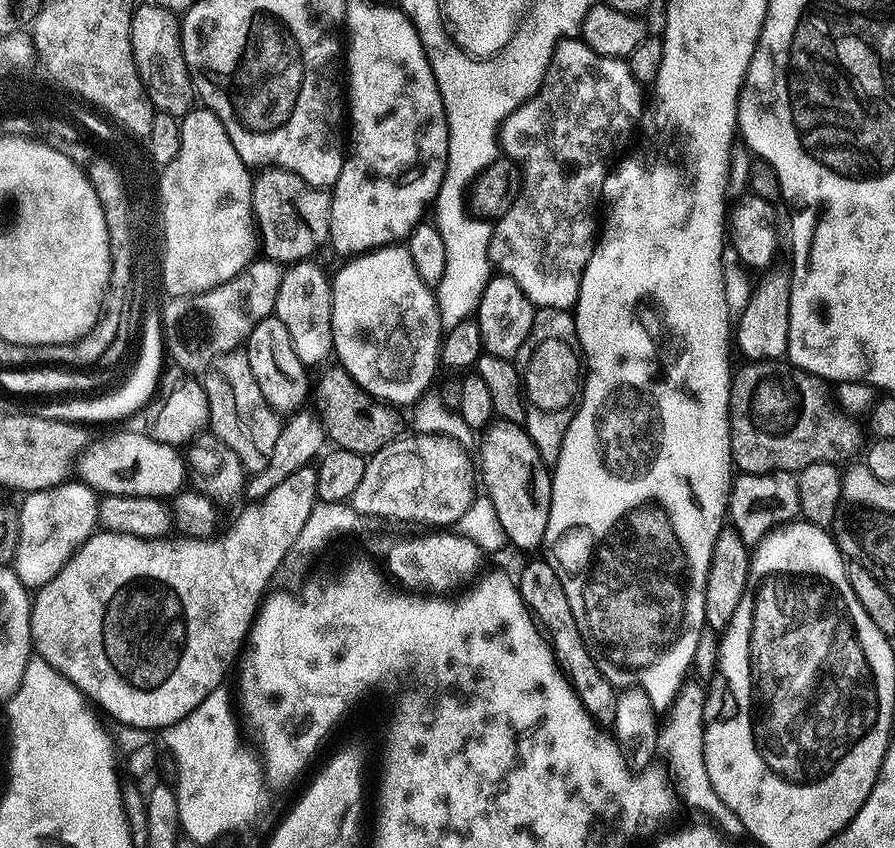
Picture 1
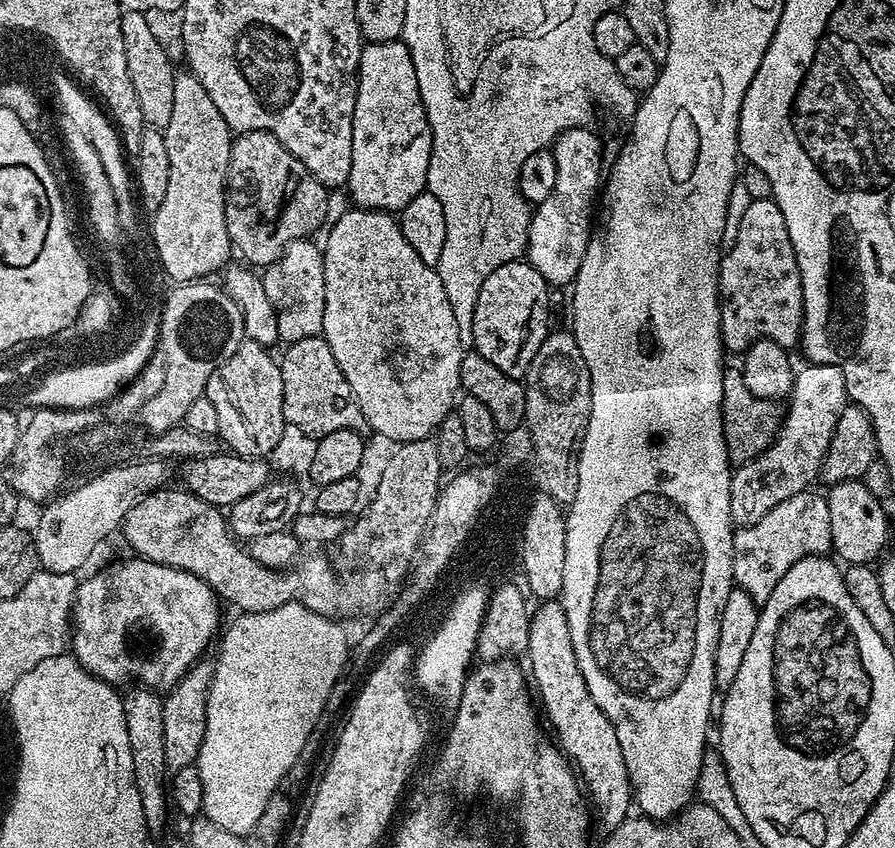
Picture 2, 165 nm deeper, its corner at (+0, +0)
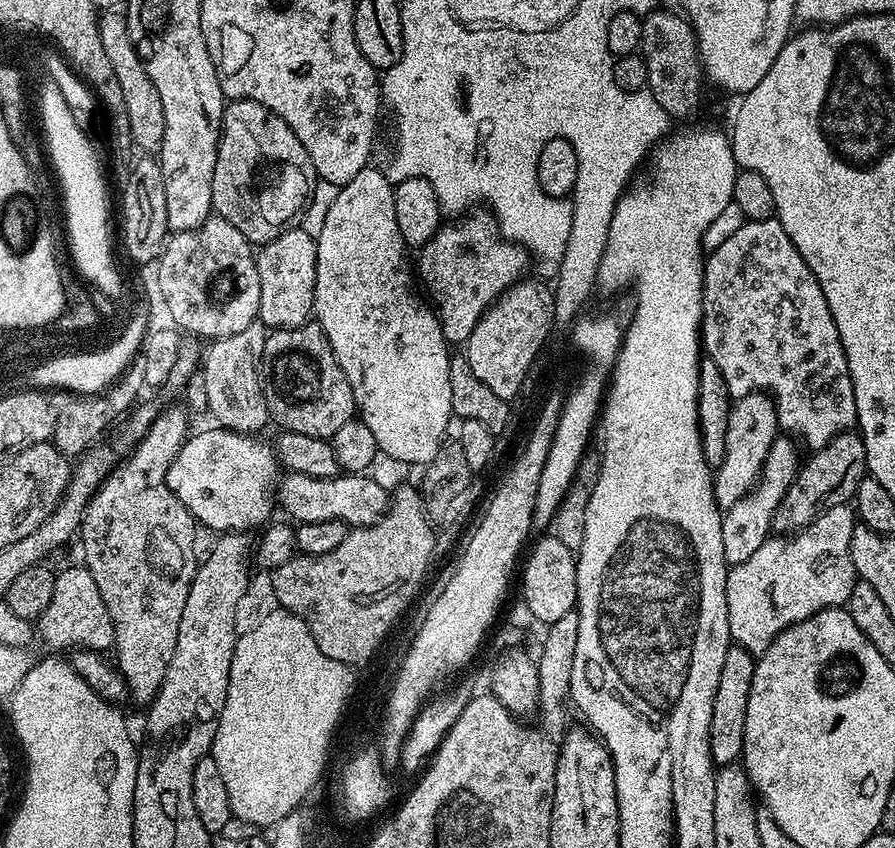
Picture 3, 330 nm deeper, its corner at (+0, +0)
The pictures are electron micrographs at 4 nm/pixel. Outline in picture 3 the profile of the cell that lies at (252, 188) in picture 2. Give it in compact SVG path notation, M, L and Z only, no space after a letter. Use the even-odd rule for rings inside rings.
M234 100L225 107L220 123L220 141L214 162L212 206L215 215L222 217L238 230L253 246L269 244L278 234L293 227L301 219L315 190L318 177L306 154L306 146L298 142L294 130L278 114L253 100Z

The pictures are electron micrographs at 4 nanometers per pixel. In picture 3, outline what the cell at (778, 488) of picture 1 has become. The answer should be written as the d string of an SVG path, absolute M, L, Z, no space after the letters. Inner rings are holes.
M839 504L798 532L773 535L746 562L731 565L726 578L731 643L759 654L791 624L802 622L823 608L847 605L858 579L850 558L850 538L856 527L855 511L848 504Z

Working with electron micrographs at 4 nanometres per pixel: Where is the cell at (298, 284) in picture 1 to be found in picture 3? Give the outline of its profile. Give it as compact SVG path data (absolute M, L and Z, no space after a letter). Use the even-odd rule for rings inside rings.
M300 226L287 228L282 234L278 234L278 238L274 238L256 252L256 265L258 266L258 286L262 286L262 294L258 298L259 323L269 330L297 328L309 323L313 315L312 303L316 281L315 239L306 234Z

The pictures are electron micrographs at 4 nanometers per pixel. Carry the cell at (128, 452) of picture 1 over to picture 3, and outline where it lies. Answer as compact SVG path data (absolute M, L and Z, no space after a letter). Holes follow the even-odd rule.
M289 471L278 484L278 504L285 508L297 525L340 520L352 528L365 528L384 516L390 503L389 489L384 489L368 474L339 474L332 477L311 477Z

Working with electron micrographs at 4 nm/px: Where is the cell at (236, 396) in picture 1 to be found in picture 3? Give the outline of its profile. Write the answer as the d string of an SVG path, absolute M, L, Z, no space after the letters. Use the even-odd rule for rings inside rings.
M257 322L246 326L239 334L230 334L230 338L211 341L202 352L202 371L206 378L206 398L208 399L208 412L213 416L215 423L222 428L229 428L232 432L247 432L249 434L263 433L263 428L270 424L264 385L260 371L260 355L266 346L269 329Z

